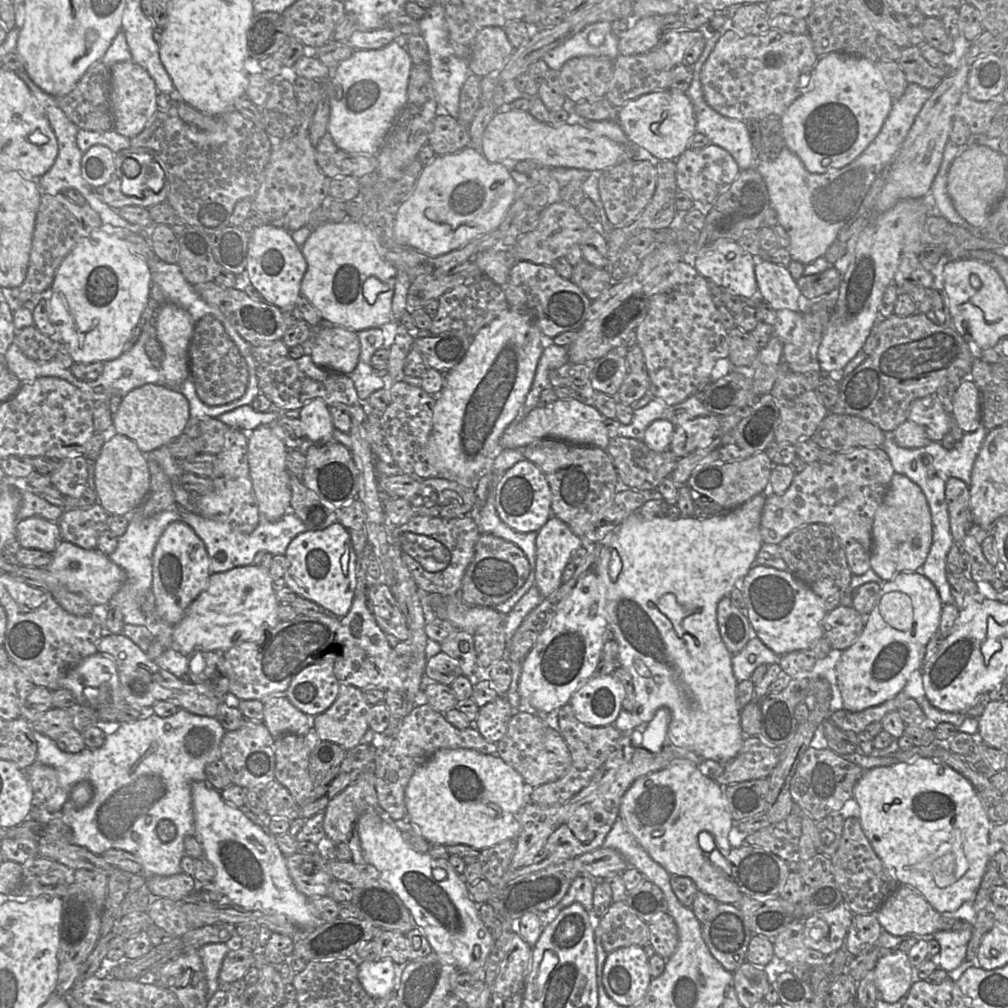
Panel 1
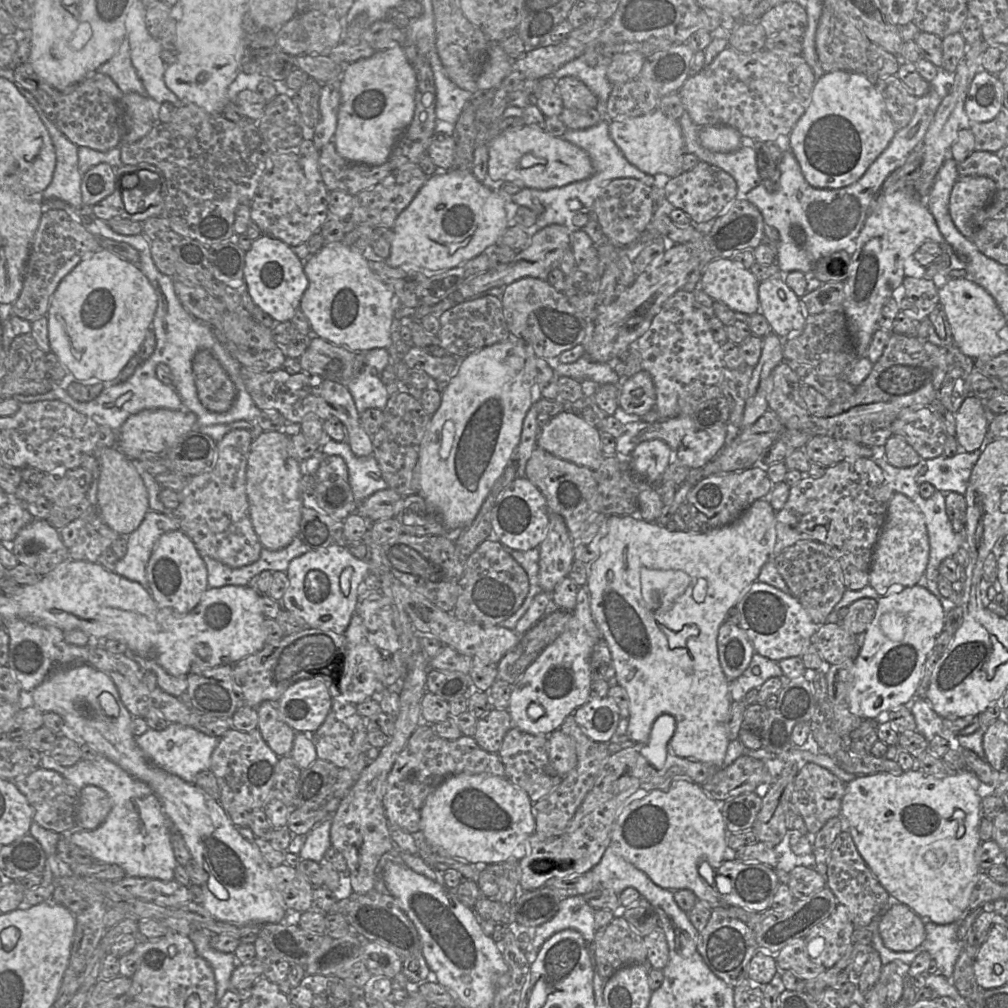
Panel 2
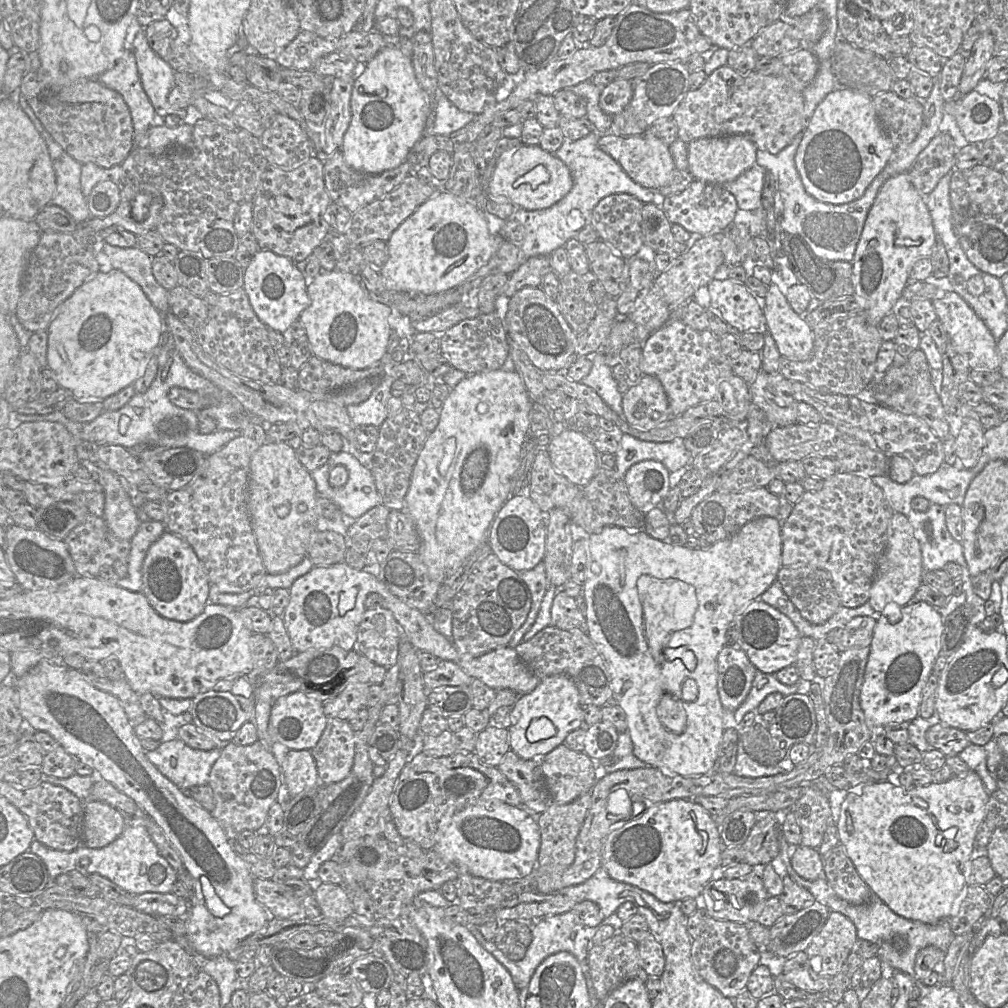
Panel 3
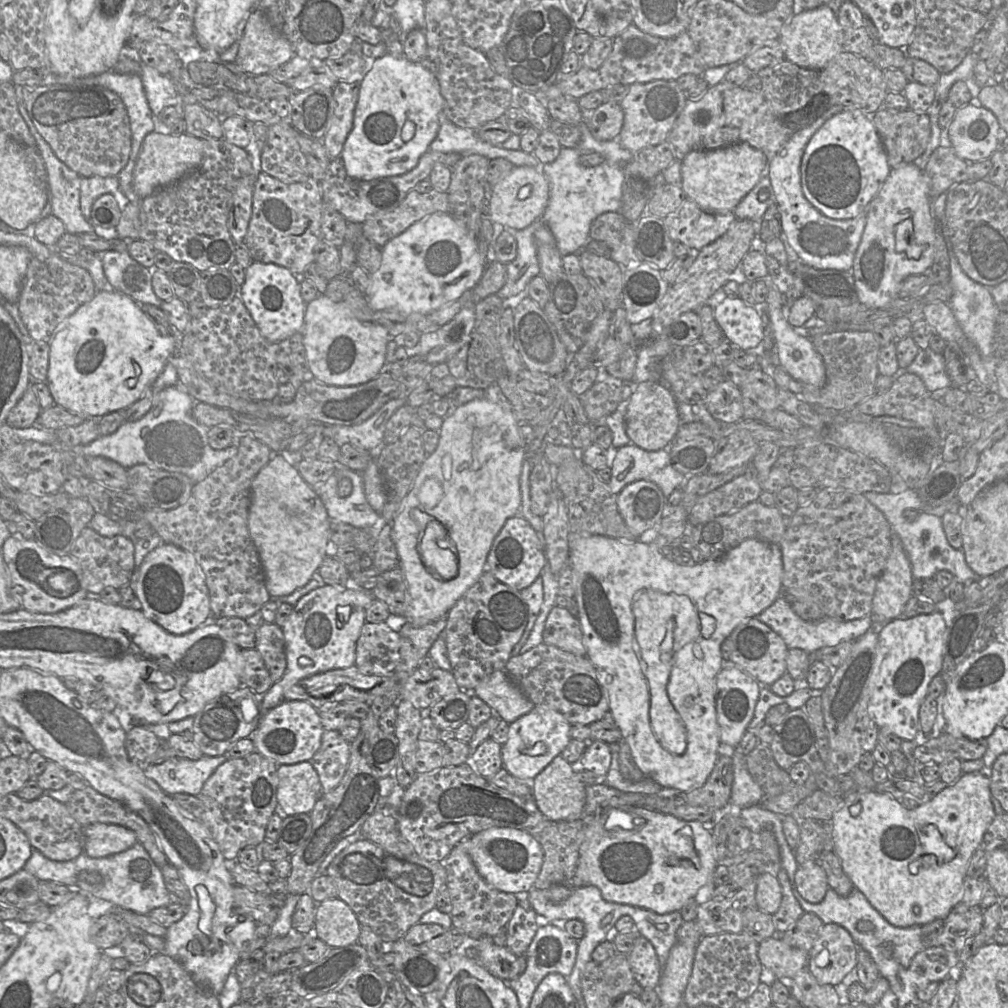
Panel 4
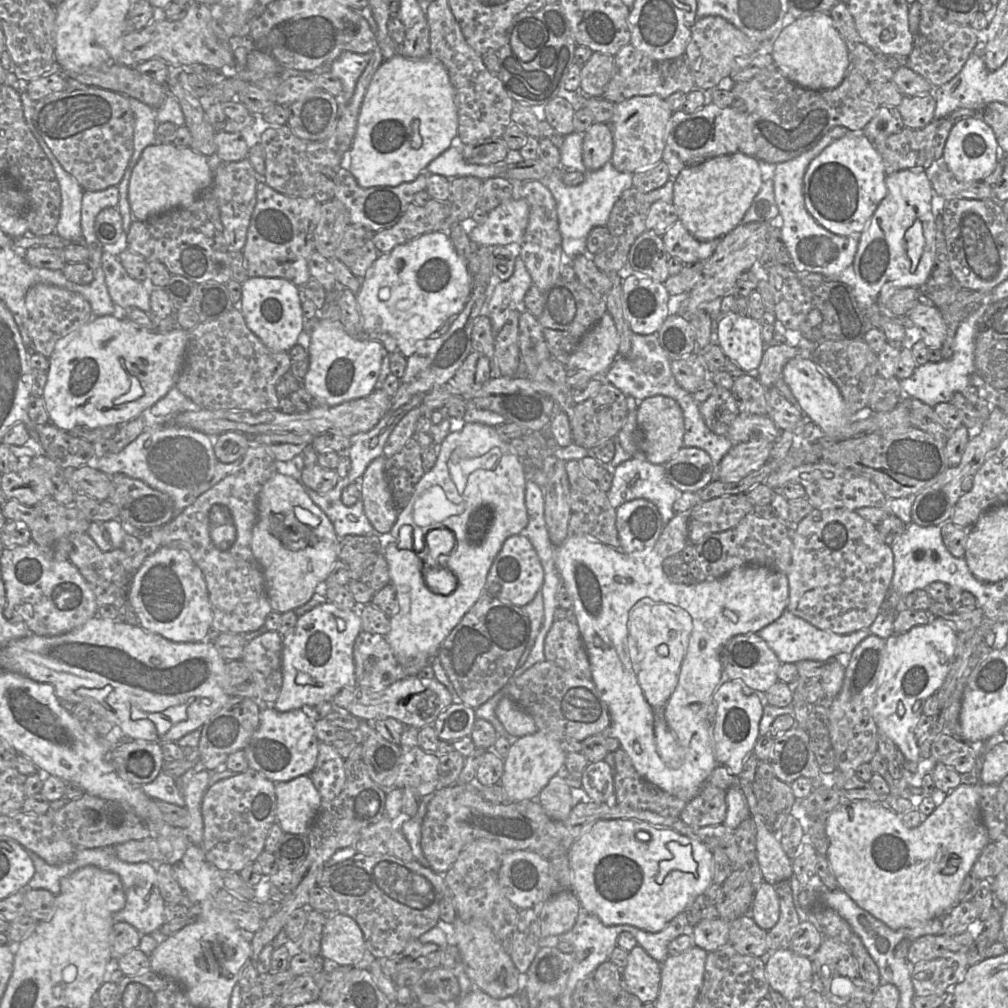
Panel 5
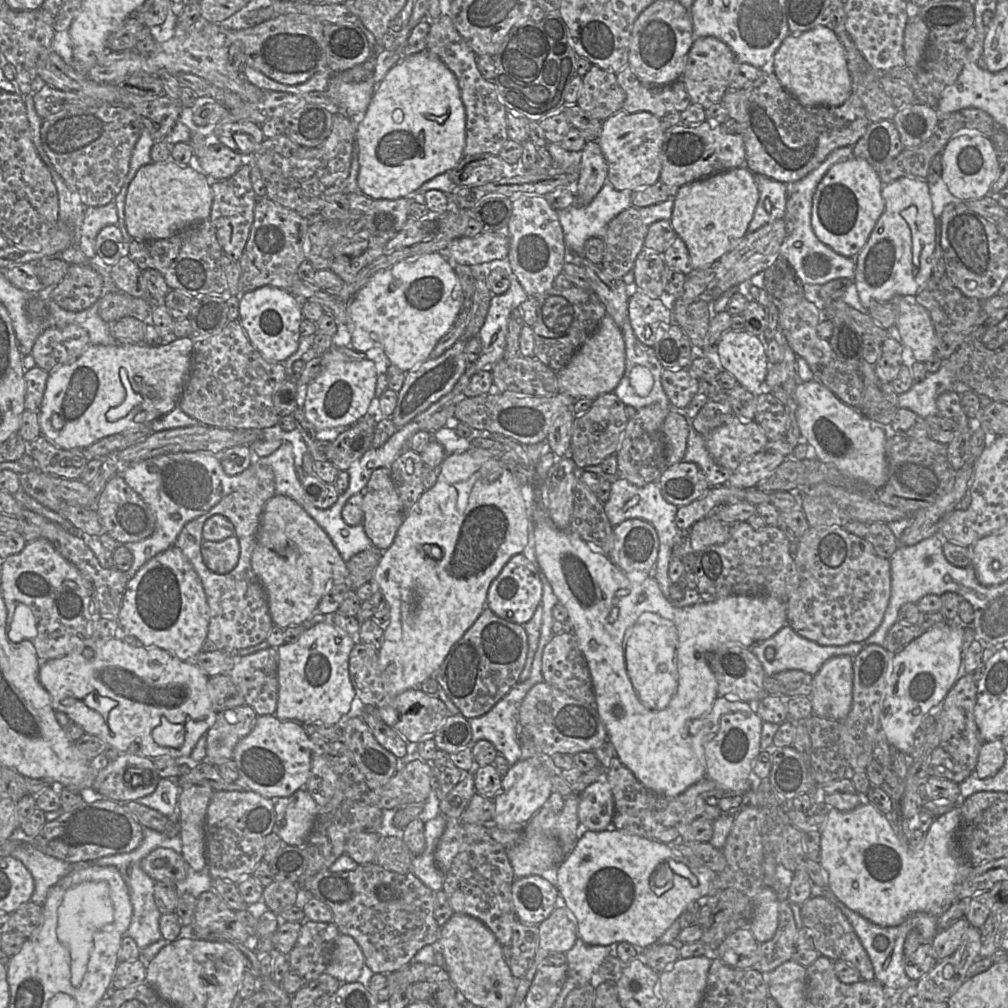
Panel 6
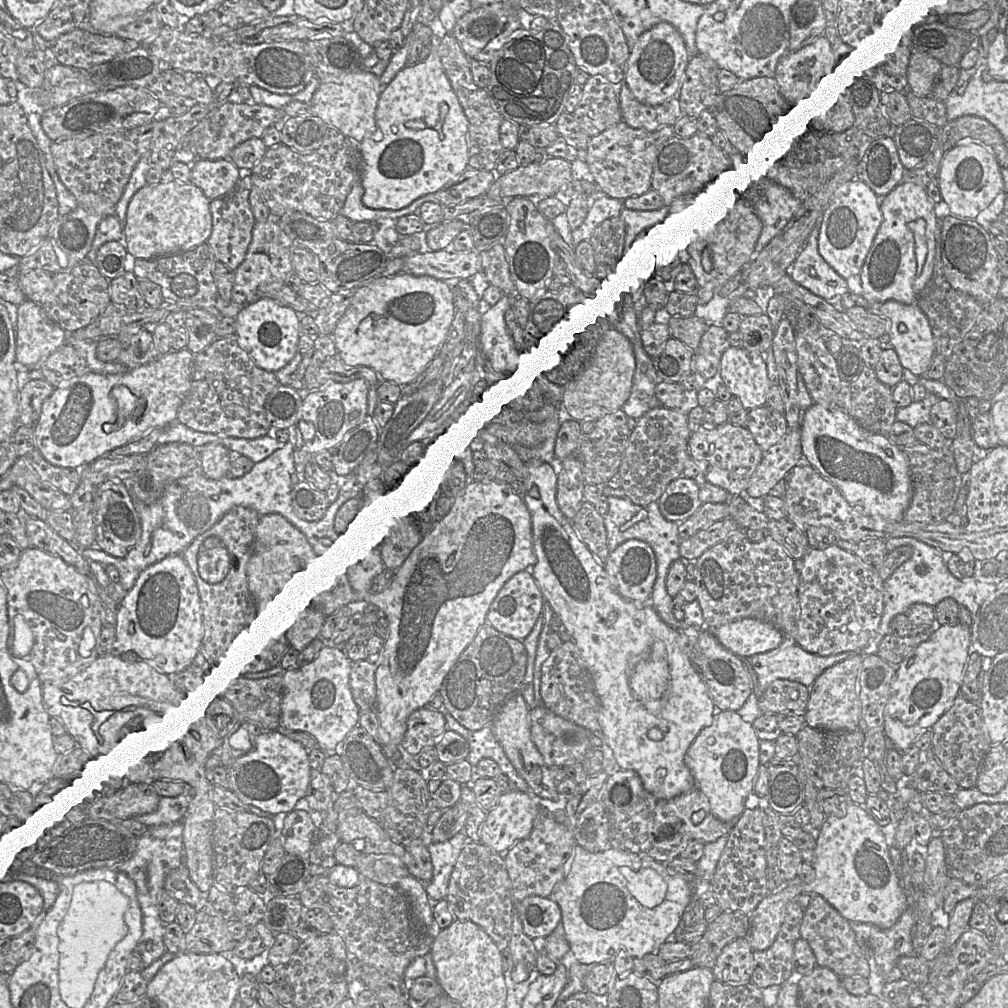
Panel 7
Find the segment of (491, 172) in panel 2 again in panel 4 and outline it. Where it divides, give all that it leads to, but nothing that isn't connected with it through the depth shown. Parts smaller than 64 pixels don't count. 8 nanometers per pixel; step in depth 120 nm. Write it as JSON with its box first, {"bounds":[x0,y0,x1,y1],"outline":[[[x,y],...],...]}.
{"bounds":[490,164,549,230],"outline":[[[544,164],[536,167],[513,166],[510,173],[499,181],[492,192],[490,219],[504,228],[521,230],[541,219],[549,199],[548,182],[543,174]]]}

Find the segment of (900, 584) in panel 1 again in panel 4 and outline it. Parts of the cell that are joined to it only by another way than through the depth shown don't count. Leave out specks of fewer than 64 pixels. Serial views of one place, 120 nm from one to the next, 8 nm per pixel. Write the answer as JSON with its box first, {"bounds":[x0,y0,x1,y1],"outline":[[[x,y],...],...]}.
{"bounds":[868,612,946,740],"outline":[[[937,612],[882,623],[886,624],[878,632],[868,713],[879,730],[890,731],[901,740],[913,740],[920,729],[921,703],[931,680],[942,669],[946,624]]]}

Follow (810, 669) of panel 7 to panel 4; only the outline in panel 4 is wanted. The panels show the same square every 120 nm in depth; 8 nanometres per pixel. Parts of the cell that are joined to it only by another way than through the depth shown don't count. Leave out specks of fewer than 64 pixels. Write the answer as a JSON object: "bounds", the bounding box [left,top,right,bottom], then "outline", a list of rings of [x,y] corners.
{"bounds":[757,596,873,654],"outline":[[[783,596],[778,597],[757,618],[777,633],[789,650],[797,648],[809,654],[820,648],[835,646],[844,641],[855,641],[864,635],[873,624],[869,615],[851,621],[841,621],[831,617],[825,617],[815,622],[804,621],[792,610],[790,604]]]}

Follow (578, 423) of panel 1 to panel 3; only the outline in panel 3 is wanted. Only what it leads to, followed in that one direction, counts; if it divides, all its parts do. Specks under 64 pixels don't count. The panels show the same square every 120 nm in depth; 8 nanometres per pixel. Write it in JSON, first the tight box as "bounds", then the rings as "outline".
{"bounds":[547,429,597,487],"outline":[[[564,429],[553,437],[547,452],[555,469],[570,482],[585,487],[597,469],[597,450],[594,444],[575,429]]]}

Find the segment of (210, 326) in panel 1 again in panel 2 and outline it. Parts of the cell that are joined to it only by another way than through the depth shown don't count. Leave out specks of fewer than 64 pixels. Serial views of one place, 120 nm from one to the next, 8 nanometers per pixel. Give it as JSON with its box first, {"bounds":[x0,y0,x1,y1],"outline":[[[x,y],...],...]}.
{"bounds":[192,349,237,412],"outline":[[[207,349],[199,350],[193,358],[192,369],[197,393],[202,405],[212,412],[225,412],[235,402],[237,390],[214,355]]]}

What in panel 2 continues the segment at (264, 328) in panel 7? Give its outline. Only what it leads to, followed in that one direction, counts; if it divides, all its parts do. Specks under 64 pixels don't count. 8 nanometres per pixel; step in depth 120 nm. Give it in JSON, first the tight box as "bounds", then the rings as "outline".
{"bounds":[244,234,308,322],"outline":[[[265,234],[253,241],[246,252],[244,281],[254,303],[278,322],[292,321],[308,286],[303,262],[292,247]]]}

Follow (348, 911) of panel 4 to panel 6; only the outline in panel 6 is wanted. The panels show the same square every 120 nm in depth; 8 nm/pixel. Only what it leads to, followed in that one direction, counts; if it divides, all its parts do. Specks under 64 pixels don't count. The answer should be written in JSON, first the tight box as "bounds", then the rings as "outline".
{"bounds":[326,933,365,983],"outline":[[[340,933],[326,972],[342,983],[352,983],[359,979],[364,964],[365,957],[358,943],[351,936]]]}

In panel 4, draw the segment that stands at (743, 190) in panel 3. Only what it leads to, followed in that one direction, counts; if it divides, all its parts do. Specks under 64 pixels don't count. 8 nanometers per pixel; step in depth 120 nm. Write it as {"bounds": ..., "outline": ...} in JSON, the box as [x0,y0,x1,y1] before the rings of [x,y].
{"bounds":[736,176,776,221],"outline":[[[761,176],[757,185],[736,206],[737,220],[761,221],[766,210],[776,203],[769,176]]]}

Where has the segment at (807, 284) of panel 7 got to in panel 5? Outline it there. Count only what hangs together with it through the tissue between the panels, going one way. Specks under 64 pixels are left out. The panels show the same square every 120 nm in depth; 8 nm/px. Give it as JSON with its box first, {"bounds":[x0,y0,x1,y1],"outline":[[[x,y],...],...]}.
{"bounds":[773,126,860,275],"outline":[[[837,126],[829,131],[819,143],[800,157],[776,165],[773,177],[775,201],[780,216],[776,221],[781,223],[784,244],[797,270],[822,274],[838,275],[853,265],[860,237],[840,236],[822,227],[807,211],[804,198],[804,177],[810,163],[831,143],[850,131]]]}

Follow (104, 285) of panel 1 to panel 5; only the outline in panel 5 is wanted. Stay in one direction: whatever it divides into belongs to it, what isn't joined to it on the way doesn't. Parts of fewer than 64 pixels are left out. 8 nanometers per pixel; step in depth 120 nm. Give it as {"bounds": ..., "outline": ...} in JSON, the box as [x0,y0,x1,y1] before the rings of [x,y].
{"bounds":[43,314,188,431],"outline":[[[114,314],[94,316],[80,329],[60,339],[49,358],[50,369],[43,398],[50,423],[70,431],[77,425],[100,428],[124,424],[137,418],[176,386],[187,343],[188,332],[181,328],[160,333]]]}

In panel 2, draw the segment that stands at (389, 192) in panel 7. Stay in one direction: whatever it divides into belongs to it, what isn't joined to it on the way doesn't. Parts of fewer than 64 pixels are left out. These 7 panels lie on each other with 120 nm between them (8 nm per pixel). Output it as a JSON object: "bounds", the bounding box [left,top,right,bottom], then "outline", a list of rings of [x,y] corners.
{"bounds":[333,46,417,166],"outline":[[[401,46],[375,52],[369,58],[358,60],[344,68],[341,81],[341,101],[338,124],[333,142],[337,152],[346,160],[379,166],[386,163],[402,133],[410,125],[415,112],[417,90],[416,73]]]}

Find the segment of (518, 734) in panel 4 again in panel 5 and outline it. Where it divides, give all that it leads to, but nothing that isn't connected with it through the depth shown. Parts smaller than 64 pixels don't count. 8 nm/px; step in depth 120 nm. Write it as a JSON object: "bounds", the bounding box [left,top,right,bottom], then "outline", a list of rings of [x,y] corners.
{"bounds":[499,731,566,801],"outline":[[[540,731],[516,738],[510,744],[508,754],[503,760],[503,774],[499,782],[508,801],[537,800],[550,779],[563,771],[565,758],[566,753],[562,749],[561,741],[550,738]]]}

